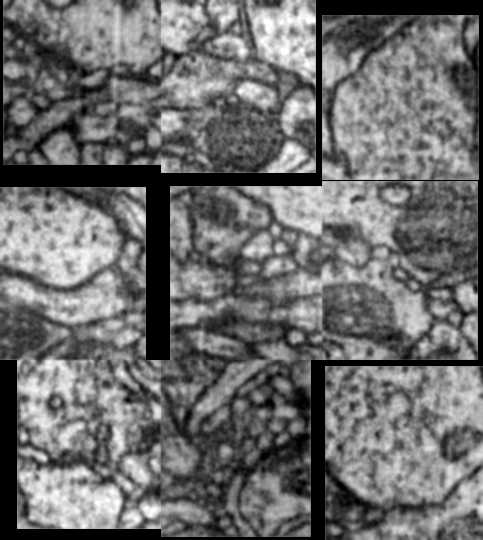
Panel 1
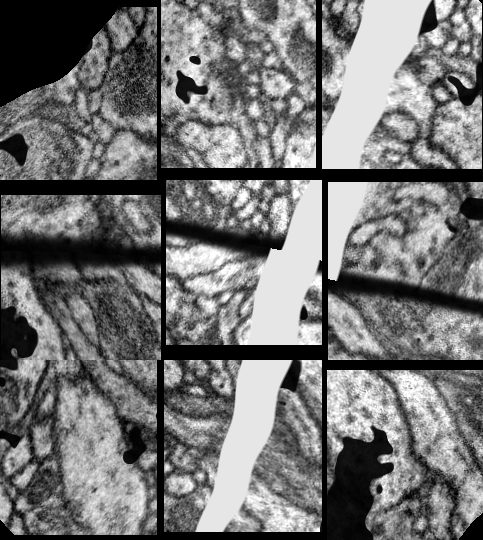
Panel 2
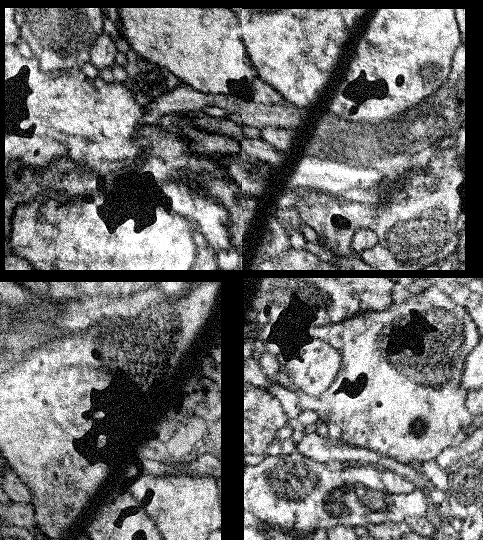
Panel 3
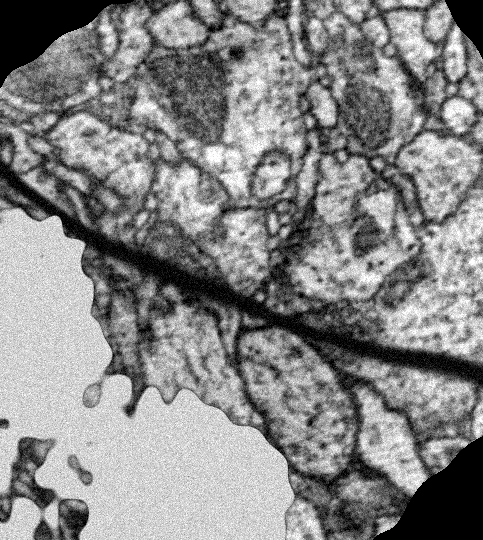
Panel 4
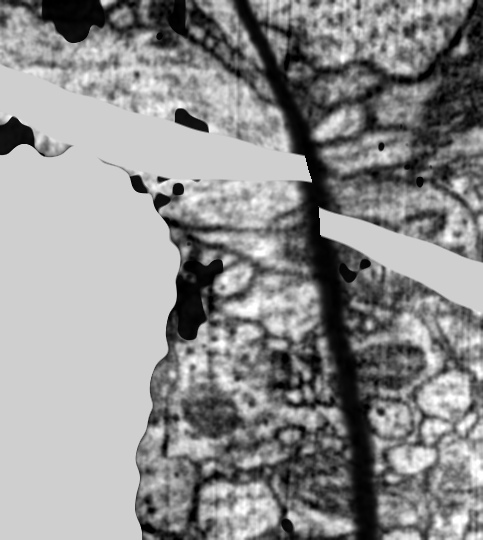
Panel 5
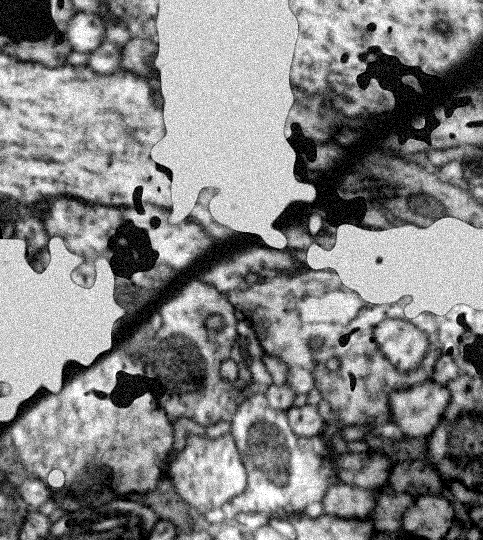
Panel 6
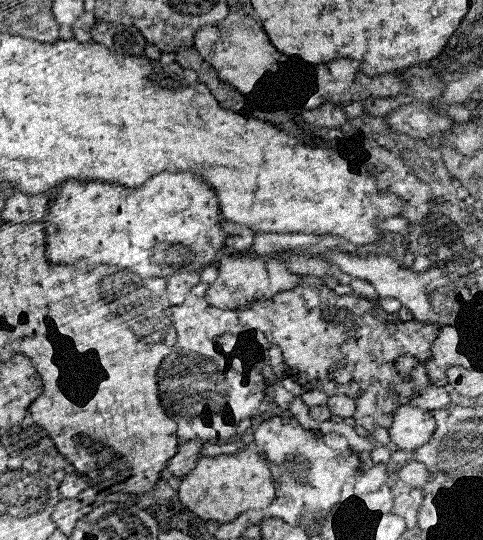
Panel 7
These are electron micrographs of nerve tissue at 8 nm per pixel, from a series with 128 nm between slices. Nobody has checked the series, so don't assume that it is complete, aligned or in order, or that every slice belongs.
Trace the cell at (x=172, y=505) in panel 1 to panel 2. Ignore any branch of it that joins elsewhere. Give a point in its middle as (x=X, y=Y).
(x=279, y=207)

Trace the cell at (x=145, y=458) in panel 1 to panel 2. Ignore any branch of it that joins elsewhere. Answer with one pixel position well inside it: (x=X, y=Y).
(x=405, y=127)

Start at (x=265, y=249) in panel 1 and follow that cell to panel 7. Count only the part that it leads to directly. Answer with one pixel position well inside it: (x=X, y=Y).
(x=67, y=6)

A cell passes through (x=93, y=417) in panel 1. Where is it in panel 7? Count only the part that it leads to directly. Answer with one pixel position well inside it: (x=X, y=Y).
(x=199, y=389)

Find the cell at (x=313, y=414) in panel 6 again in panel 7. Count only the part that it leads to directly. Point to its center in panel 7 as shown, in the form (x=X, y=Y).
(x=334, y=441)

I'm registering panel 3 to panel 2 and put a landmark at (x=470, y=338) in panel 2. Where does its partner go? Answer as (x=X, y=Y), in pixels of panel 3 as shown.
(x=63, y=400)

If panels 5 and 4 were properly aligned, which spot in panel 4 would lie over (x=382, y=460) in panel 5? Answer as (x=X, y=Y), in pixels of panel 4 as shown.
(x=274, y=43)

